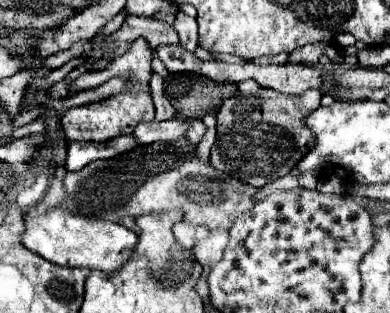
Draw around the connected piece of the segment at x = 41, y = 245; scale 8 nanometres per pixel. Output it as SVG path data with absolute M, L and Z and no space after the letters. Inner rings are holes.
M52 208L40 218L26 218L26 232L22 236L22 244L58 266L84 266L96 268L104 274L114 274L132 256L138 244L138 236L116 222L84 218L78 214L68 214L66 210L62 212L62 208Z

